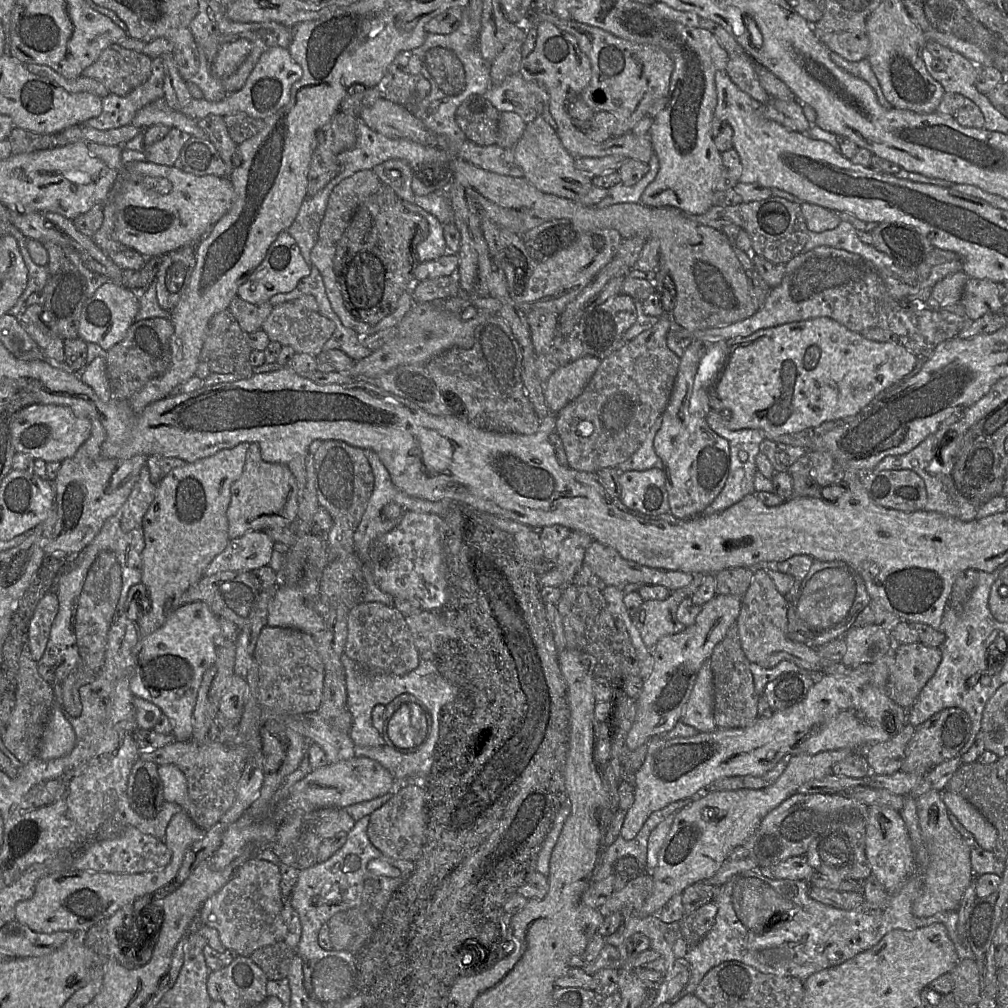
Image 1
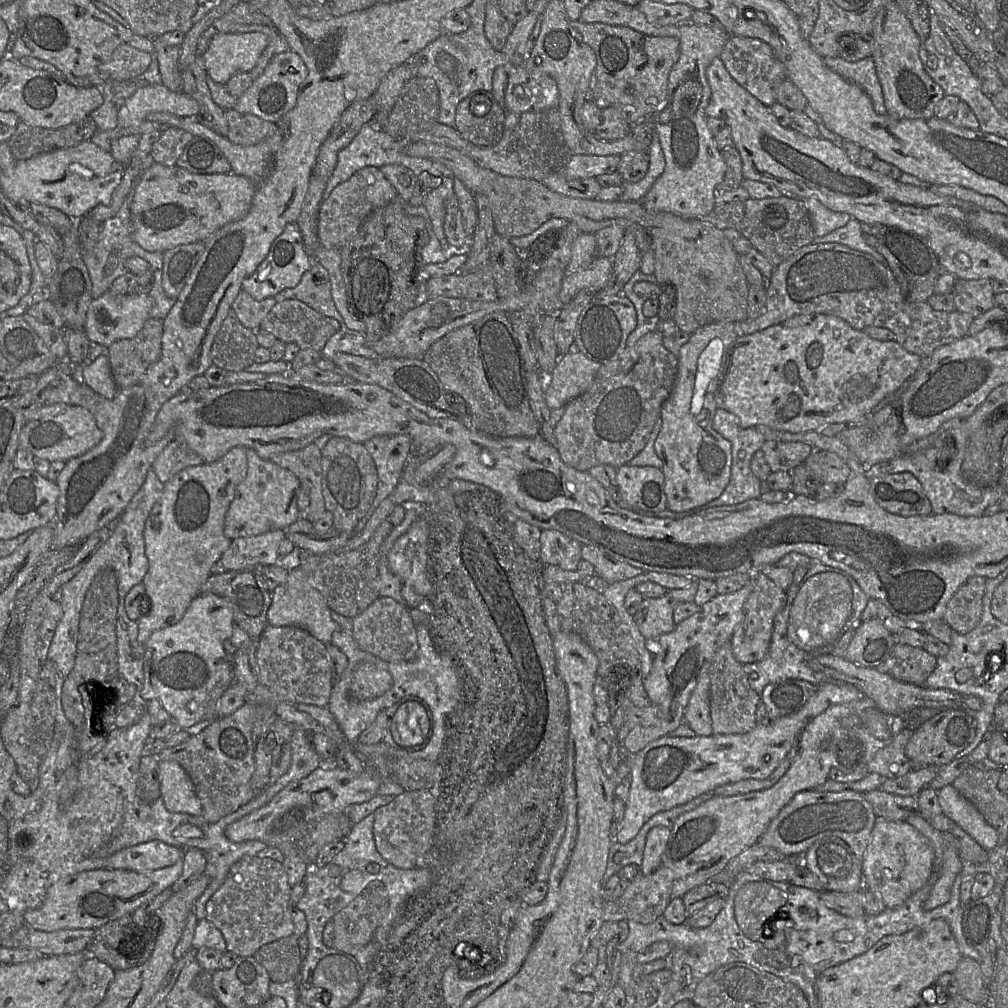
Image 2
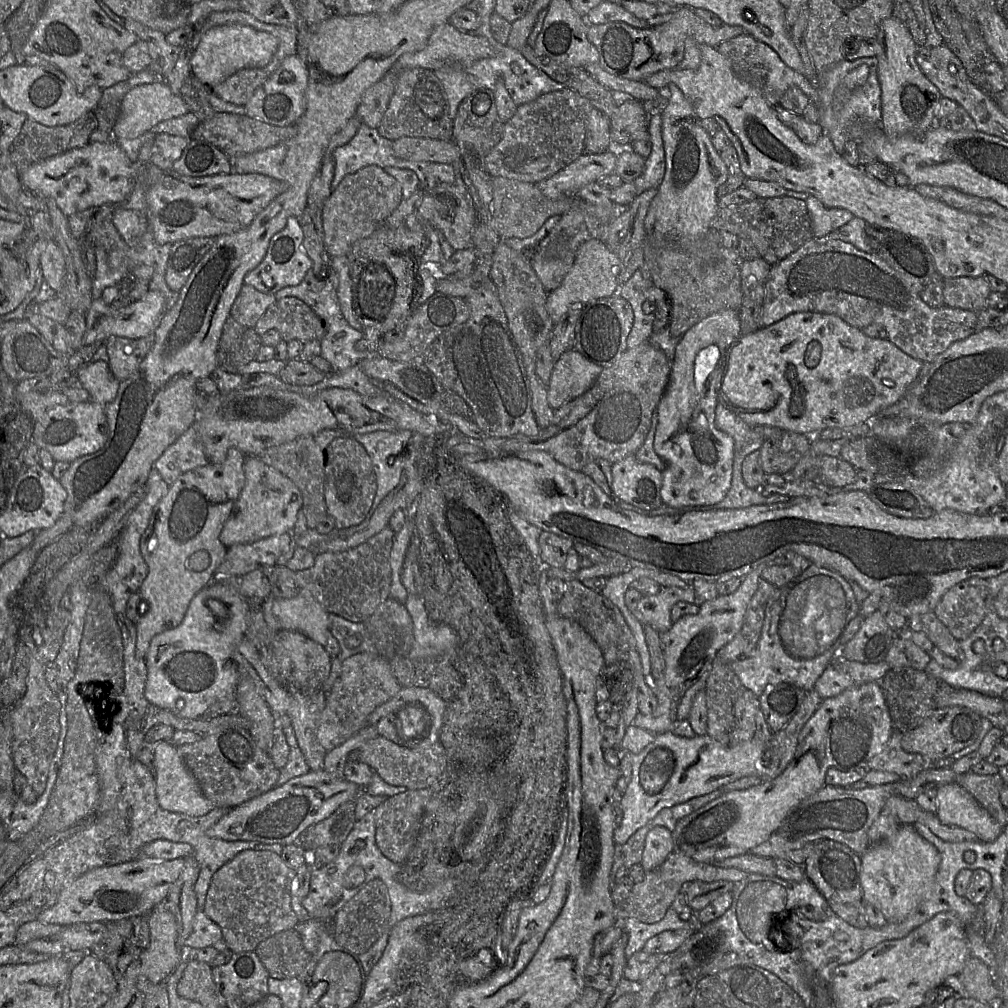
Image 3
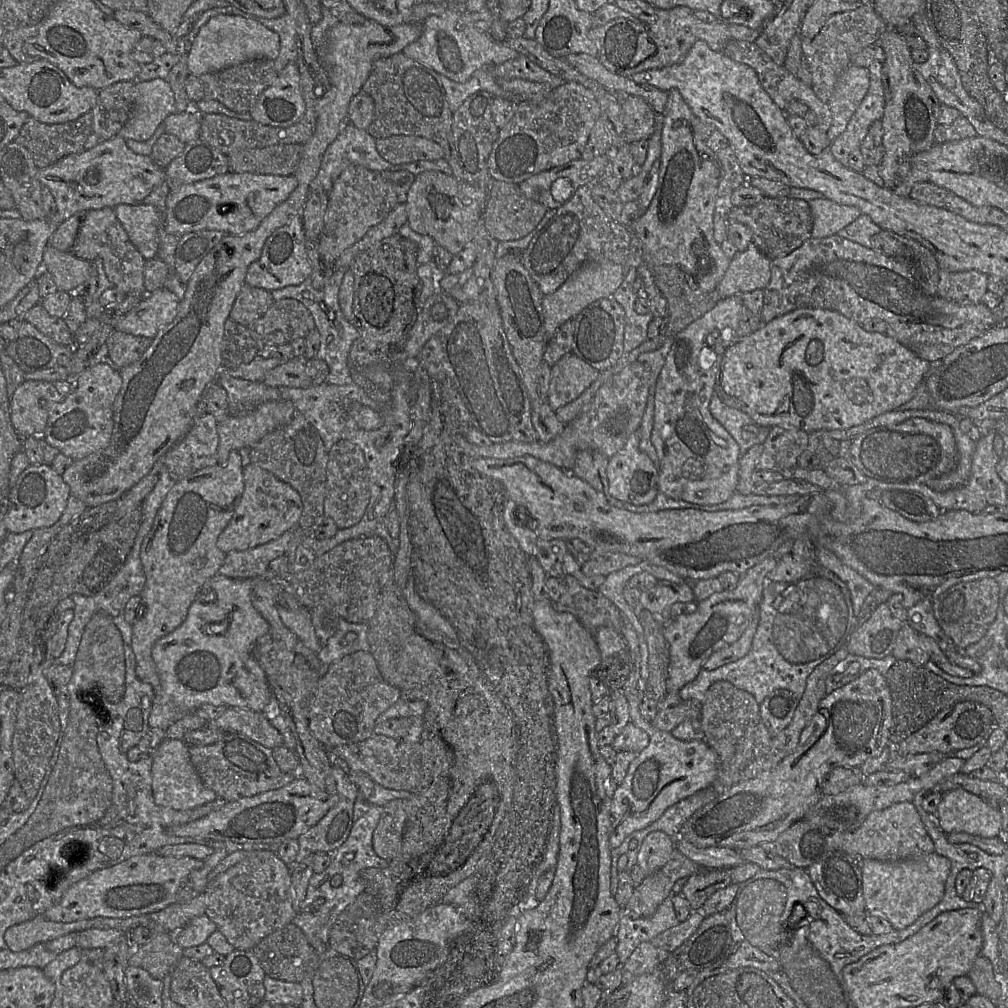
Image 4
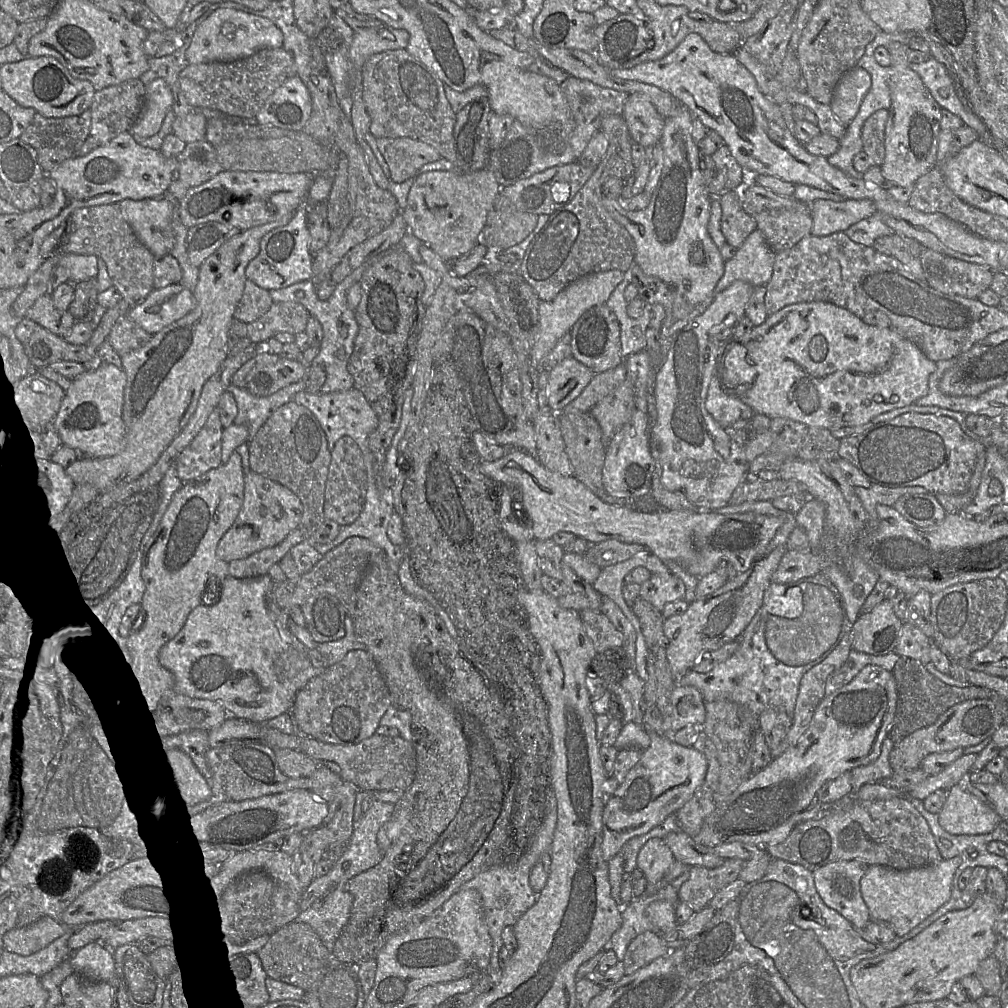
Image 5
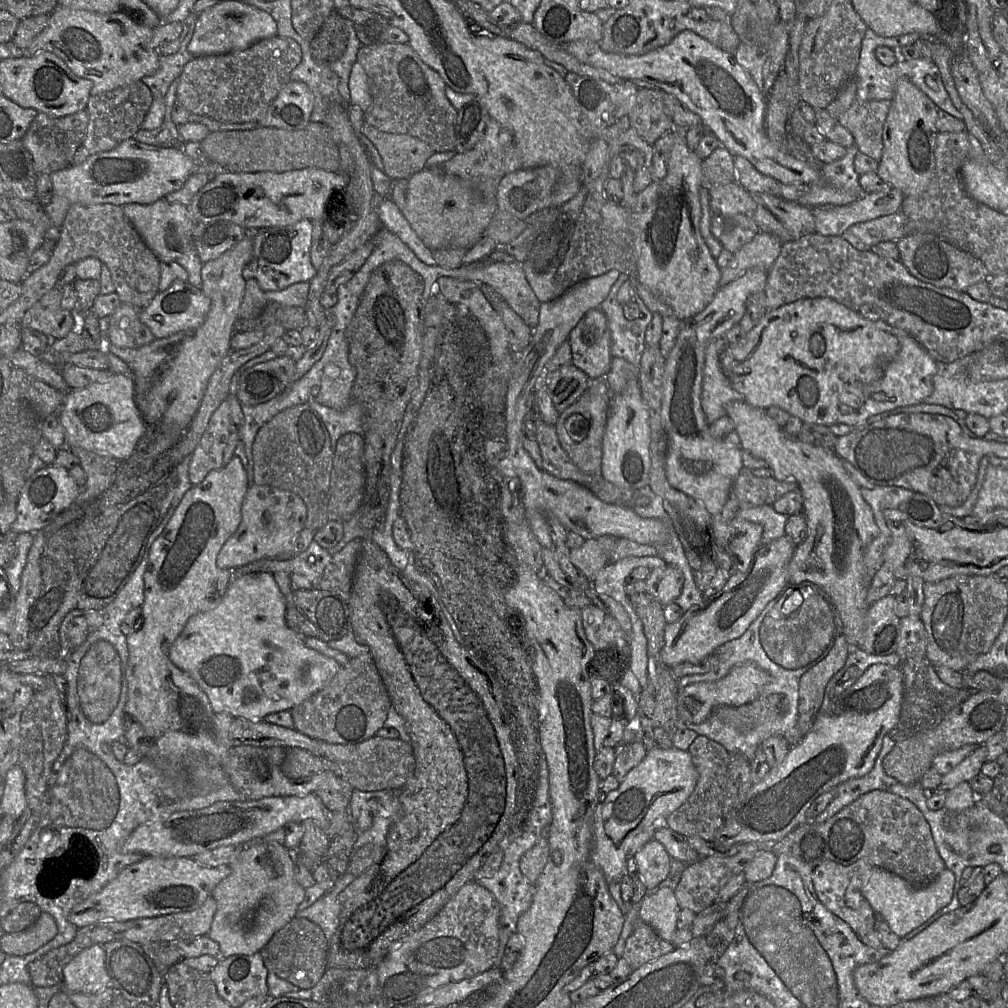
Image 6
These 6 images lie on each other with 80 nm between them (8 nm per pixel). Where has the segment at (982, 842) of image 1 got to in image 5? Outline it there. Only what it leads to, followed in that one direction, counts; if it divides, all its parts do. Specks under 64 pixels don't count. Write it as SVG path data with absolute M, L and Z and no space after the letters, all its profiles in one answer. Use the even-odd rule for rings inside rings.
M961 783L947 791L947 799L938 813L938 820L940 826L952 835L988 834L1002 822L999 815L993 809L966 791Z

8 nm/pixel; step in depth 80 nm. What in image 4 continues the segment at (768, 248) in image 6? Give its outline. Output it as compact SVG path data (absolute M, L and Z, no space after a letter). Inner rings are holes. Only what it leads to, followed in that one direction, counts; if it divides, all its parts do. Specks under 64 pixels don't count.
M751 242L746 250L738 252L737 255L730 260L729 267L714 290L714 294L722 299L735 294L750 292L756 289L764 289L770 282L770 279L771 260Z

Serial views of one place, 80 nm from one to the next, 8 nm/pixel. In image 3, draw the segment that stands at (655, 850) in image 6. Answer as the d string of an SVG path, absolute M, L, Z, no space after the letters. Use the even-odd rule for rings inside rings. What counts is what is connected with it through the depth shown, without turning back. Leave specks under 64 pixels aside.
M656 827L645 838L641 866L646 873L658 868L673 851L672 832L665 827Z

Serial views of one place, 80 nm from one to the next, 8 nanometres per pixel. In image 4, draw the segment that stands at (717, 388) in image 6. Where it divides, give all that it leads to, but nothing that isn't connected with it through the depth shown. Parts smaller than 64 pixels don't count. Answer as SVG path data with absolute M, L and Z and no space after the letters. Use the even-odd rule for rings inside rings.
M713 393L709 410L713 417L731 434L740 447L740 458L755 444L763 444L769 435L770 428L760 427L759 433L750 434L745 429L746 425L754 422L745 412L727 406L718 396Z

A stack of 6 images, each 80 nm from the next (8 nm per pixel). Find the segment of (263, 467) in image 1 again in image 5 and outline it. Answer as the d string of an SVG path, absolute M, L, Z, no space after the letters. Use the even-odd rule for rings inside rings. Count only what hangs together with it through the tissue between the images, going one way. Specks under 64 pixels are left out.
M249 470L245 473L243 504L234 524L219 541L216 554L231 562L274 547L299 528L302 514L302 502L289 488Z

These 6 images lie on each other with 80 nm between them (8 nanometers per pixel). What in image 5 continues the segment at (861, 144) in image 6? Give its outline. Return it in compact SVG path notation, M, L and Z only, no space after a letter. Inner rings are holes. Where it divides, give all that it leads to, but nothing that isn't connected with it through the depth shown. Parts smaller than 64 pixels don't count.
M879 109L867 118L862 127L862 151L872 160L873 166L880 167L884 162L888 114L888 109Z

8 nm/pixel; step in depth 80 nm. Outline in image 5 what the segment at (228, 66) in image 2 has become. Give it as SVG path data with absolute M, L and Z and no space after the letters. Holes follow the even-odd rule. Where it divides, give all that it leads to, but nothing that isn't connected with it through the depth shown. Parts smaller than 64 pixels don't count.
M219 8L199 24L185 57L189 64L233 62L247 58L263 48L274 49L282 46L281 30L267 18L232 8Z

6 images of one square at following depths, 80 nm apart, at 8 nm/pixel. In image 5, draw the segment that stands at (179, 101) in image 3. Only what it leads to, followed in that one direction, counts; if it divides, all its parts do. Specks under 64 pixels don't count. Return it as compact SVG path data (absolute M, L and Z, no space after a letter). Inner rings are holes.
M162 78L145 85L145 89L145 106L129 133L147 138L160 130L166 114L172 109L174 95L171 87Z

